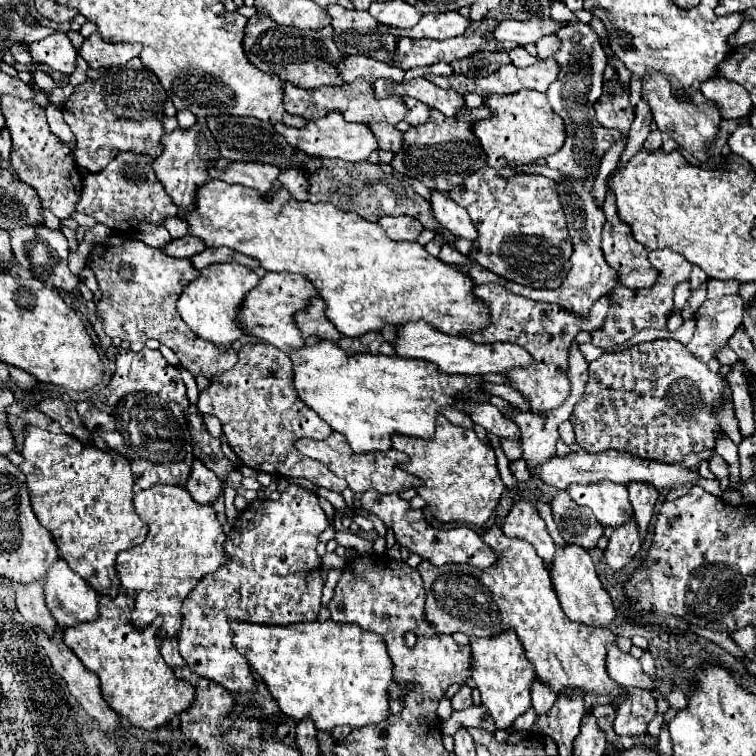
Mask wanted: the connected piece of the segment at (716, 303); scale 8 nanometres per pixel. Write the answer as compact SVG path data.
M740 295L704 301L698 309L696 333L686 343L686 349L702 363L708 363L714 351L728 345L732 333L742 325L742 313L744 301Z

